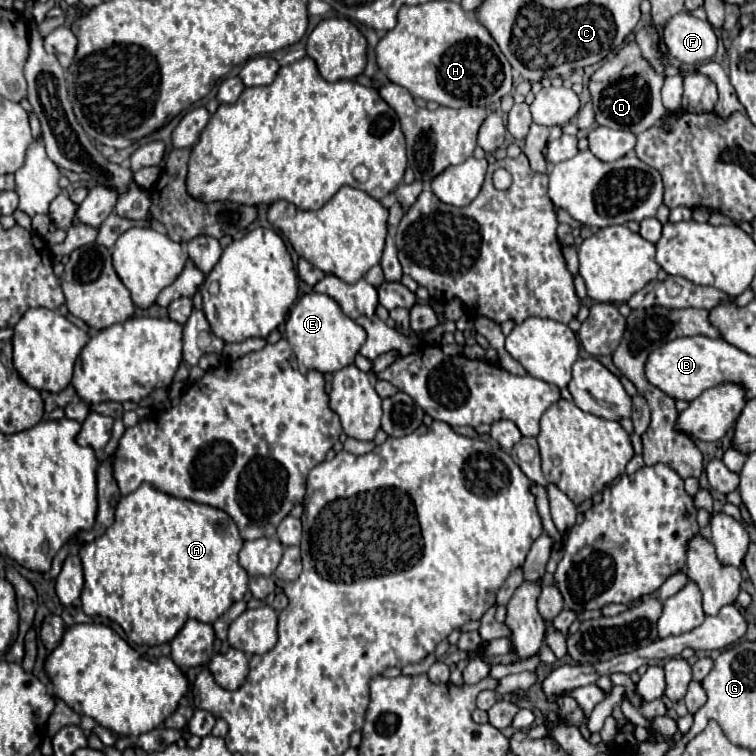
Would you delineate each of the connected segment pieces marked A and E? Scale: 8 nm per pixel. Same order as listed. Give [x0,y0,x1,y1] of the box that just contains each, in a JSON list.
[[79,485,249,647],[285,293,365,373]]

